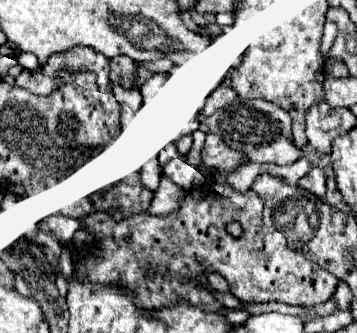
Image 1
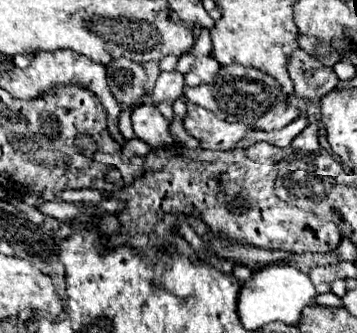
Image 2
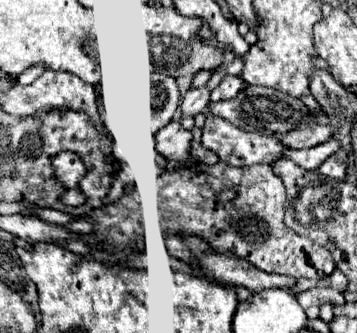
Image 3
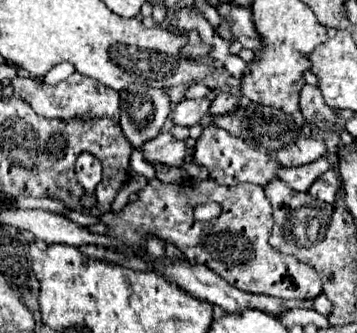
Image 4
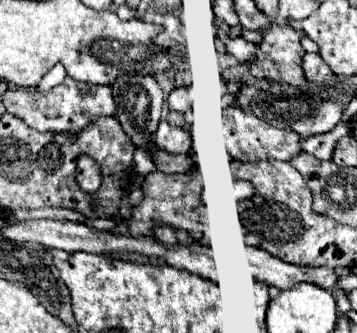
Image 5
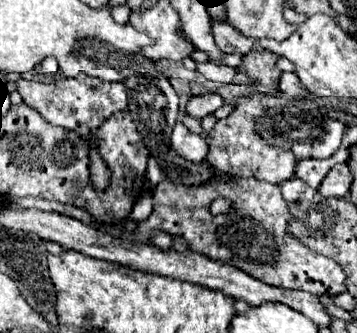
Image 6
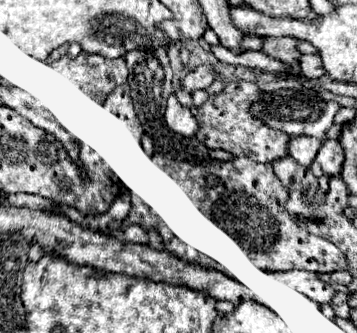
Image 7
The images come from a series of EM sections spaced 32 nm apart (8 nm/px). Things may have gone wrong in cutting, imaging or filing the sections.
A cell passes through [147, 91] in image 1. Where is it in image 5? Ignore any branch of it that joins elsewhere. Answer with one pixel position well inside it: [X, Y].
[181, 100]

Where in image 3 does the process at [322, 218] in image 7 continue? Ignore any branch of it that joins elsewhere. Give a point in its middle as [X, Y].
[335, 213]

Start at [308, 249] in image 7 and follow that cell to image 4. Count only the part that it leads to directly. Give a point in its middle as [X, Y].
[233, 245]

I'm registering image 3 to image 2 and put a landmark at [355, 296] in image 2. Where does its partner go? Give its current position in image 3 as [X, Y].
[340, 322]

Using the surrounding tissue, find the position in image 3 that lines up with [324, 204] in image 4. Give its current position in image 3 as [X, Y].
[335, 181]

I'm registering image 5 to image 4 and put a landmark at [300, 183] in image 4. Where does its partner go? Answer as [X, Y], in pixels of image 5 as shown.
[320, 152]

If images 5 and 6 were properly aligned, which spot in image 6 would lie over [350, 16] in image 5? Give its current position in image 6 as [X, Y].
[331, 38]

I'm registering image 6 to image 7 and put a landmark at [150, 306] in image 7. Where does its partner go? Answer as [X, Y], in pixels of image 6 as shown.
[167, 302]

